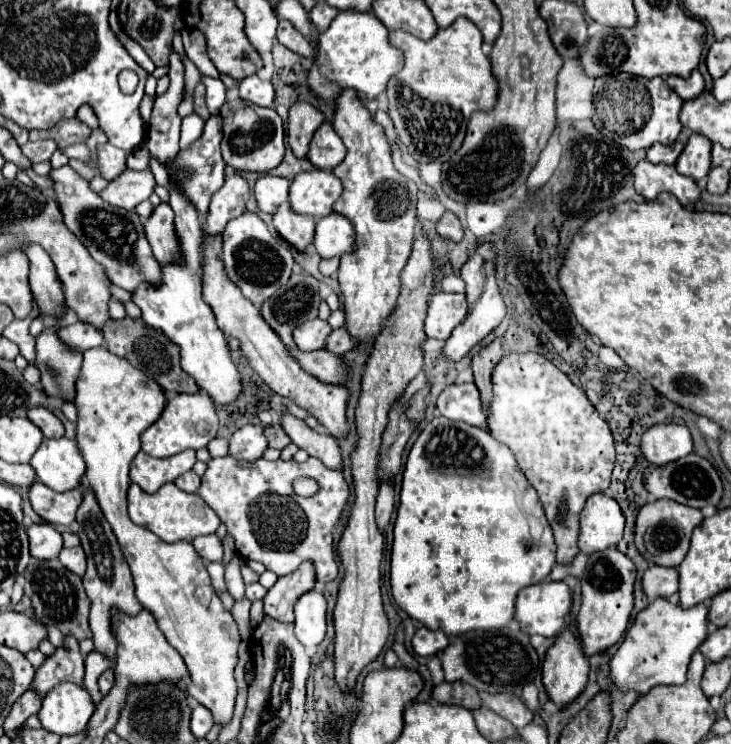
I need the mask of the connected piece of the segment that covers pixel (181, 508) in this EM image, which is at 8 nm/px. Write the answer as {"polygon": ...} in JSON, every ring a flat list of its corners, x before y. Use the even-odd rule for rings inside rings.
{"polygon":[[130,484,128,490,128,516,134,524,152,530,164,542,178,542,178,540,194,540,196,536,214,534,220,526,218,514,198,496,176,488,174,484,164,484,158,492,146,494,140,486]]}

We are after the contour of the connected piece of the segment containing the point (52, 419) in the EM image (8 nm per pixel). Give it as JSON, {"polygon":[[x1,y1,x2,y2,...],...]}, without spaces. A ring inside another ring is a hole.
{"polygon":[[32,408,28,410,28,418,42,430,46,438,62,438,64,436,64,426,62,422,46,408]]}

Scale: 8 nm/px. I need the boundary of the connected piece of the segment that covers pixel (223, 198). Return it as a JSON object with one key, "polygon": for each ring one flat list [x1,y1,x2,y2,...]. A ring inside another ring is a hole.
{"polygon":[[230,174,224,182,224,186,212,196,210,202,210,212,206,220,202,222,202,228,208,236,218,236,224,232,224,226,232,220,238,218,240,214,246,212,246,202,248,202,250,190,248,184,242,176]]}

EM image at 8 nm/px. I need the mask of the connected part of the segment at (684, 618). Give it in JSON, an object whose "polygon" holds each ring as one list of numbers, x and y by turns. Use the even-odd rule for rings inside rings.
{"polygon":[[656,598,642,612,624,636,624,642,610,660,610,680,620,690,634,690,646,694,658,684,684,684,686,668,694,650,708,634,708,608,704,604,684,610,664,598]]}

